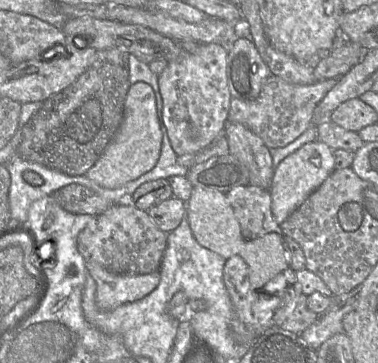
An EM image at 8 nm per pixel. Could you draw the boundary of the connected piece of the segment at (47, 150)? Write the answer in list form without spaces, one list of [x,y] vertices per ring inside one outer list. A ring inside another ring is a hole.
[[[118,48],[99,51],[92,64],[70,86],[43,101],[41,108],[22,128],[18,156],[68,176],[84,175],[99,159],[124,118],[125,99],[131,86],[129,55]]]

